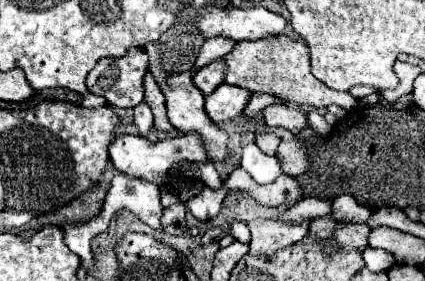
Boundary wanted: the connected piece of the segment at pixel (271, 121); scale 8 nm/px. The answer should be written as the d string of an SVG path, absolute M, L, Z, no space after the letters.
M270 105L262 111L264 115L264 123L266 125L278 125L278 127L286 127L290 129L294 135L298 135L306 125L308 125L308 117L302 109L298 109L296 105Z

